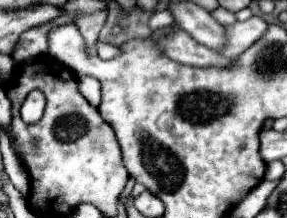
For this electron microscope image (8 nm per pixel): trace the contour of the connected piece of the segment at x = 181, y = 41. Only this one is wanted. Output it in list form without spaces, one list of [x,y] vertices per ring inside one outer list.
[[[176,31],[170,37],[164,37],[160,41],[156,41],[158,47],[162,47],[162,51],[184,65],[192,65],[192,67],[230,67],[232,59],[196,43],[192,37],[188,37],[186,31]]]

